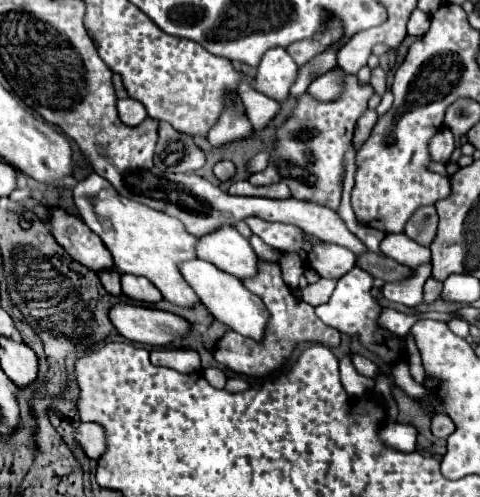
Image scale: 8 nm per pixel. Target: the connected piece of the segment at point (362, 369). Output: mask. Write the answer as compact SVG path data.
M351 354L351 358L353 358L355 368L357 368L358 372L363 376L375 378L380 372L380 369L375 362L367 360L367 358L361 356L361 354Z

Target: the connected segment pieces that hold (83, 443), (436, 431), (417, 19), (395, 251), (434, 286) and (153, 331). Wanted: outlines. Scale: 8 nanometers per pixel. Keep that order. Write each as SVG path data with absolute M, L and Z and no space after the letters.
M80 423L75 428L75 442L90 459L97 460L105 452L105 432L99 424Z
M437 412L437 414L433 416L431 430L433 430L433 436L437 436L437 438L447 438L449 434L455 432L455 424L449 420L449 416L447 416L445 412Z
M419 8L411 14L411 18L409 18L409 24L407 24L407 32L411 34L411 36L423 36L425 32L427 32L427 28L429 28L429 14L425 14L425 12L421 12Z
M403 232L401 234L387 234L381 242L381 252L385 256L393 258L395 262L409 266L409 268L415 268L415 266L431 260L429 248L413 242Z
M429 278L429 280L427 280L427 284L425 284L425 302L427 302L427 304L435 302L435 300L439 298L439 294L441 294L441 288L443 288L443 284L441 284L441 282L437 282L437 280Z
M115 304L109 316L123 338L151 346L165 346L185 336L191 328L181 316L141 304Z

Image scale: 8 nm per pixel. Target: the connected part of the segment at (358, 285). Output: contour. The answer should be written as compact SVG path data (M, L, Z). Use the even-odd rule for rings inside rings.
M353 268L351 272L347 272L335 286L335 292L331 294L331 300L327 304L321 304L315 308L317 316L331 328L339 330L341 334L349 334L349 336L359 336L361 344L371 350L373 354L377 354L387 366L391 364L391 360L399 358L399 336L383 330L377 326L377 318L381 314L381 306L371 300L371 289L373 287L373 277L369 276L365 270L361 268ZM385 332L385 334L383 334Z

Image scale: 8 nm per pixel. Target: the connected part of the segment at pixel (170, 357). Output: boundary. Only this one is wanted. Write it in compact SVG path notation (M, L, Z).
M165 348L153 350L151 362L155 366L167 366L177 372L197 372L201 364L199 354L195 350L165 350Z

